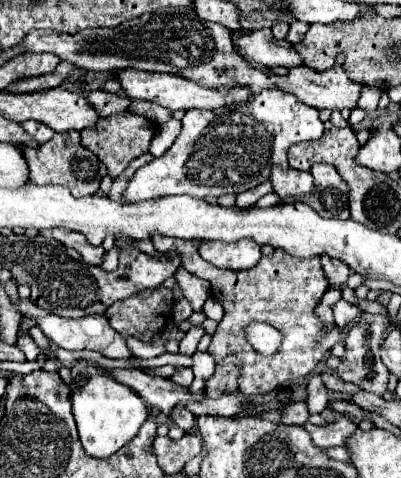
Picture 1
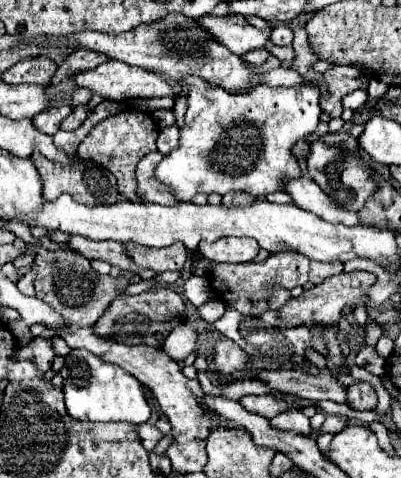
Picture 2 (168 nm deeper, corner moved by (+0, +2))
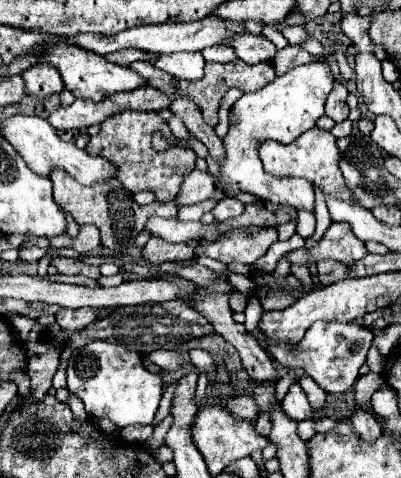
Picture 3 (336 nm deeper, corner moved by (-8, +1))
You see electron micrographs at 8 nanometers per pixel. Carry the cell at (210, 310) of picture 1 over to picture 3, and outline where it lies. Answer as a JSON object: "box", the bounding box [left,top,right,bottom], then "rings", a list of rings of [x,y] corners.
{"box":[248,321,372,393],"rings":[[[316,321],[304,335],[302,341],[290,345],[288,341],[272,343],[266,339],[266,335],[260,329],[248,331],[250,337],[254,337],[262,349],[268,351],[268,355],[280,363],[286,369],[292,371],[306,371],[324,391],[328,393],[344,393],[348,391],[354,381],[358,379],[358,369],[366,361],[366,353],[372,345],[372,331],[364,329],[362,323],[326,323],[326,321]]]}

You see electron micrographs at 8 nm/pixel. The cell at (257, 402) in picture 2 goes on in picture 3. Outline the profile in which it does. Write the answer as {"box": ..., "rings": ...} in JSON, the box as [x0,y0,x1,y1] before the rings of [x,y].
{"box":[226,395,260,421],"rings":[[[246,395],[228,399],[226,409],[232,411],[232,415],[236,415],[238,419],[246,419],[246,421],[254,421],[260,415],[260,409],[256,407],[256,401],[246,397]]]}

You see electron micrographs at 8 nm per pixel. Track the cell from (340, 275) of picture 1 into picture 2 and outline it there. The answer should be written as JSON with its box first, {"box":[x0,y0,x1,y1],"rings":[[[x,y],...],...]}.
{"box":[278,272,376,326],"rings":[[[342,272],[338,276],[324,280],[322,284],[318,284],[310,290],[304,290],[298,298],[290,298],[278,310],[278,316],[286,326],[300,326],[306,322],[318,322],[318,324],[334,326],[334,324],[338,324],[338,320],[342,316],[344,306],[358,308],[358,306],[364,306],[368,302],[368,290],[374,282],[376,282],[376,276],[370,272],[350,272],[350,274]]]}

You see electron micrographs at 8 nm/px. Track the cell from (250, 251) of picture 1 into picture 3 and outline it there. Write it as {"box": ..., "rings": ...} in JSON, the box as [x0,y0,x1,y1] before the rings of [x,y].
{"box":[196,227,278,265],"rings":[[[268,227],[268,231],[260,231],[260,235],[228,235],[228,239],[200,243],[196,247],[196,255],[206,255],[226,265],[232,261],[252,265],[268,251],[268,247],[276,239],[278,239],[278,233],[272,231],[272,227]]]}

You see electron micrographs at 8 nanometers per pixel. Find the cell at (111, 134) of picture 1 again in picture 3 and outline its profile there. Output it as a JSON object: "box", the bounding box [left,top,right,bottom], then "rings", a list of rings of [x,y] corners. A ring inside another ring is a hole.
{"box":[86,109,196,203],"rings":[[[128,109],[108,117],[102,123],[102,129],[94,137],[90,137],[86,151],[90,155],[108,159],[116,167],[116,177],[130,193],[152,191],[158,203],[170,203],[176,197],[176,191],[180,191],[180,171],[184,171],[184,167],[188,167],[190,171],[196,159],[192,149],[176,145],[176,137],[170,133],[162,117],[158,117],[152,111],[128,111]],[[158,131],[170,141],[170,147],[166,151],[156,151],[152,147],[152,137]]]}

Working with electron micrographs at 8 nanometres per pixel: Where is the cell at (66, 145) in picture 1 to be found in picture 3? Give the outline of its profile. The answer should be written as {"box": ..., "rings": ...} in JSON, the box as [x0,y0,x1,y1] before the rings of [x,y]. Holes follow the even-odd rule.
{"box":[50,169,178,255],"rings":[[[54,169],[50,173],[50,181],[54,183],[54,201],[60,205],[62,211],[68,211],[78,225],[92,223],[102,233],[102,245],[110,249],[114,255],[128,255],[134,249],[136,235],[144,229],[144,223],[150,215],[176,215],[178,207],[176,201],[160,205],[150,203],[146,207],[138,207],[132,199],[132,193],[122,187],[118,179],[106,179],[102,183],[94,185],[80,185],[76,179],[72,179],[64,169]],[[118,227],[118,231],[116,231]]]}

